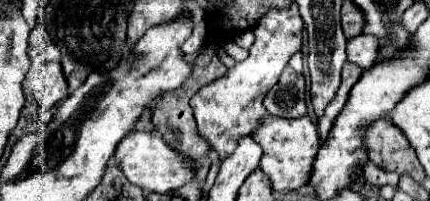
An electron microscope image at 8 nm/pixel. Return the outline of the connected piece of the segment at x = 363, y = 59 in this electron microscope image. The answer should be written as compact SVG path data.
M361 33L347 43L347 61L359 65L361 69L373 67L381 51L381 41L375 35Z

